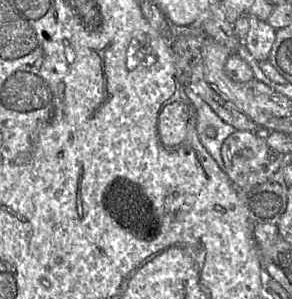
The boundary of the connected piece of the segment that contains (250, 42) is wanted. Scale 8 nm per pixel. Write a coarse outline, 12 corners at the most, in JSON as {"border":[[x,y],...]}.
{"border":[[248,17],[242,41],[259,62],[268,60],[276,32],[267,21]]}

